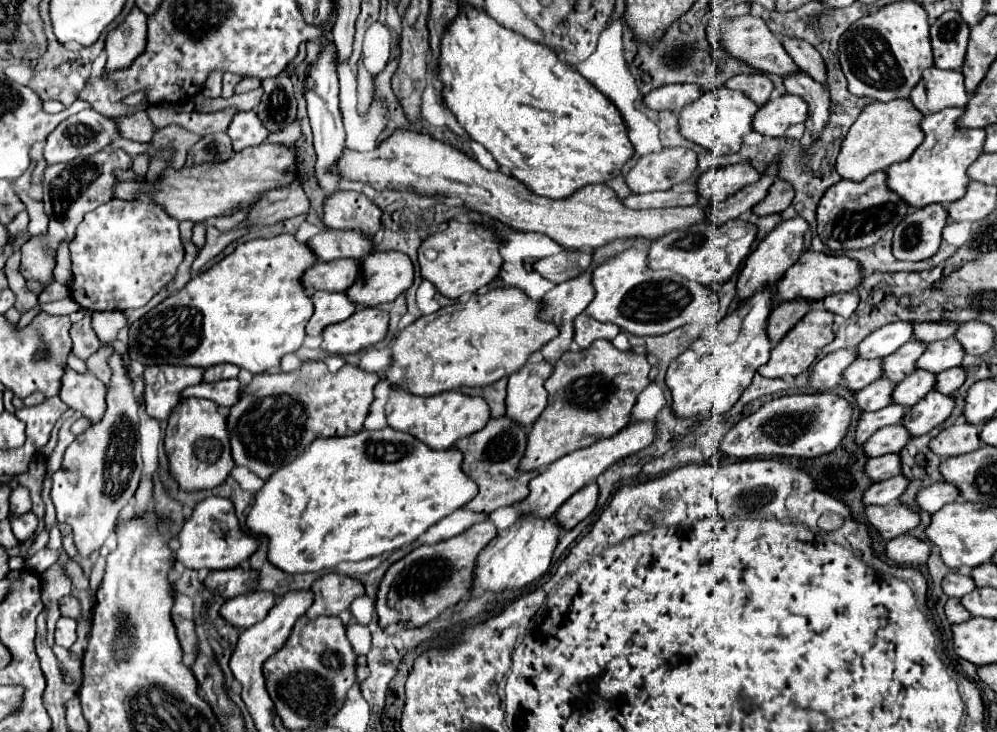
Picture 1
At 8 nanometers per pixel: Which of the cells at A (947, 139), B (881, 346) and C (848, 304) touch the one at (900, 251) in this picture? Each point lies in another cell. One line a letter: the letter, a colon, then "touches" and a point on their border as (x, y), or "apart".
A: touches (929, 204)
B: apart
C: apart

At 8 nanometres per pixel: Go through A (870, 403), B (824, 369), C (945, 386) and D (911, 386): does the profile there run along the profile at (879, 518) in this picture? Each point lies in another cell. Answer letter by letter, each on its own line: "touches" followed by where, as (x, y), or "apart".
A: apart
B: apart
C: apart
D: apart

